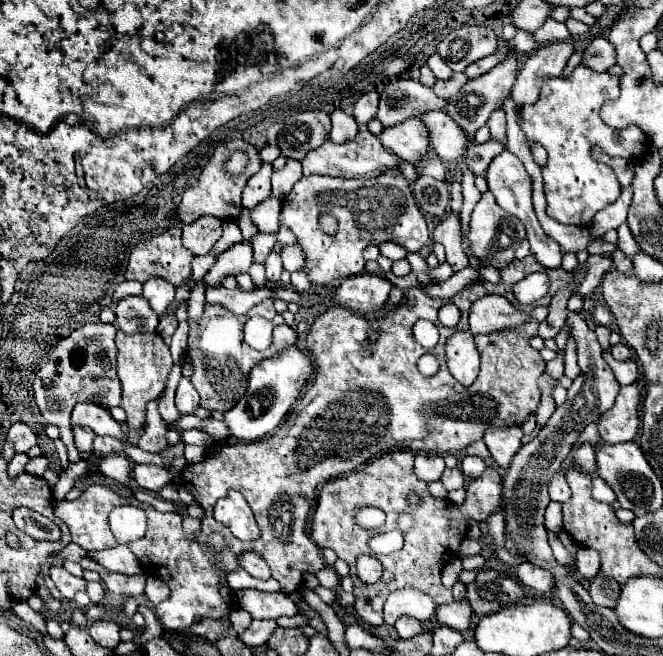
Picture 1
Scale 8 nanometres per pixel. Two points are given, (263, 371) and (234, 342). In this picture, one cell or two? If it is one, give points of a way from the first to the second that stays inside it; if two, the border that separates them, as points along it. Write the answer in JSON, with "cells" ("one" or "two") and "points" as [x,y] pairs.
{"cells":"two","points":[[225,413],[230,408],[233,408],[246,393],[251,369],[258,362],[271,358],[285,350],[289,345],[296,343]]}

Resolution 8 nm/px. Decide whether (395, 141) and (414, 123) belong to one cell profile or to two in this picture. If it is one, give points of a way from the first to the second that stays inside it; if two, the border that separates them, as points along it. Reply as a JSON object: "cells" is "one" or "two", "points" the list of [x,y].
{"cells":"one","points":[[408,137]]}

